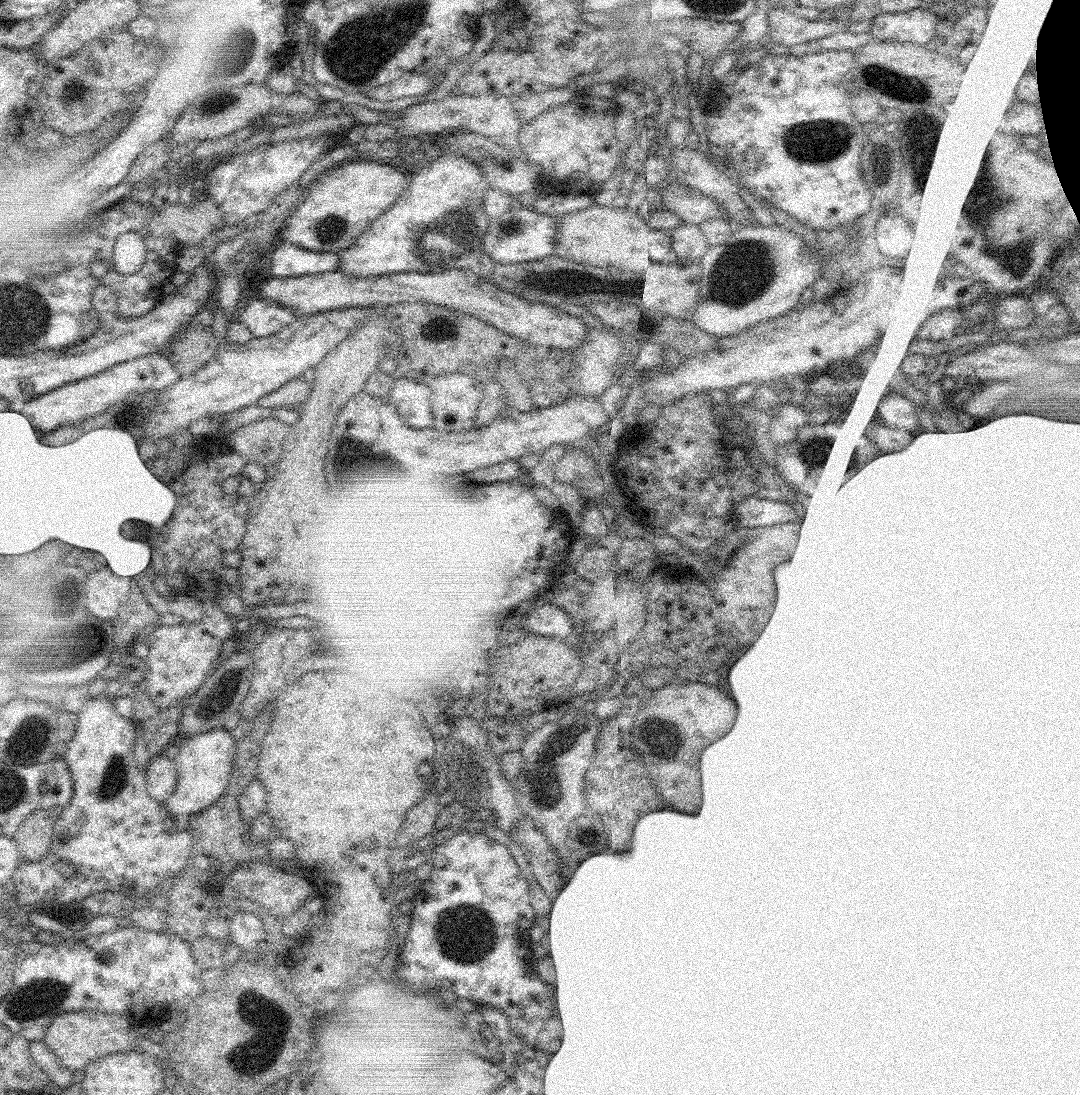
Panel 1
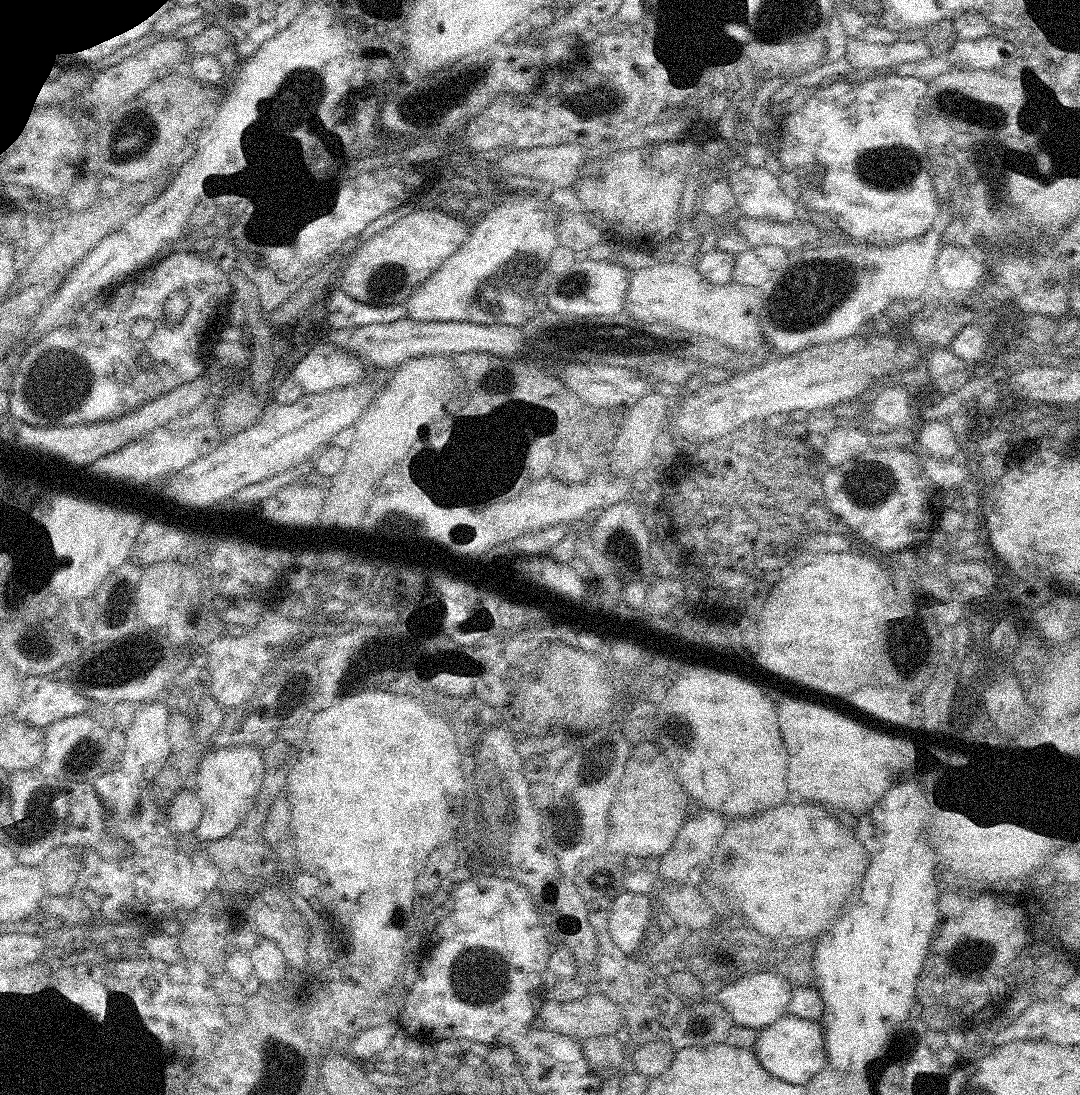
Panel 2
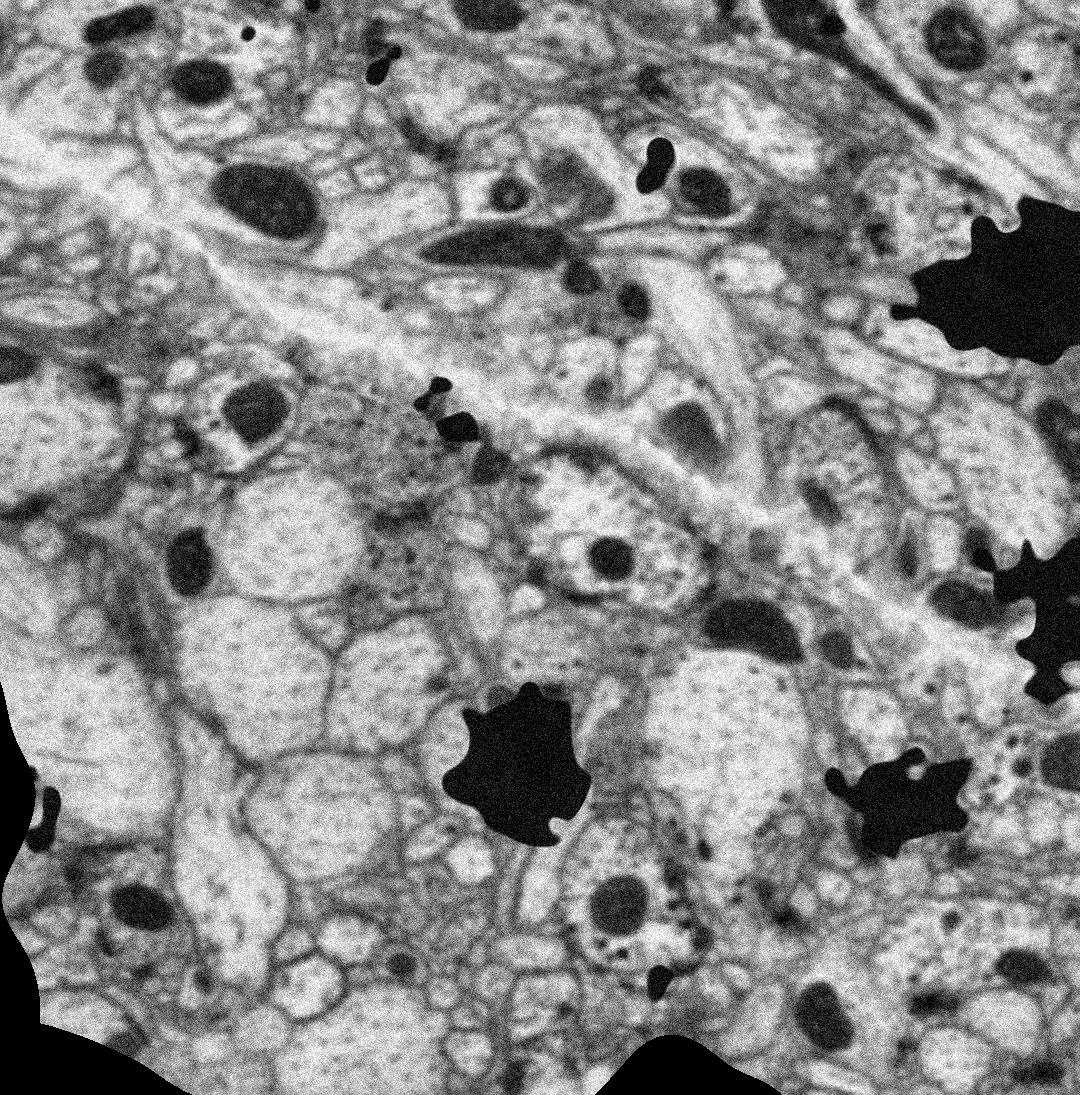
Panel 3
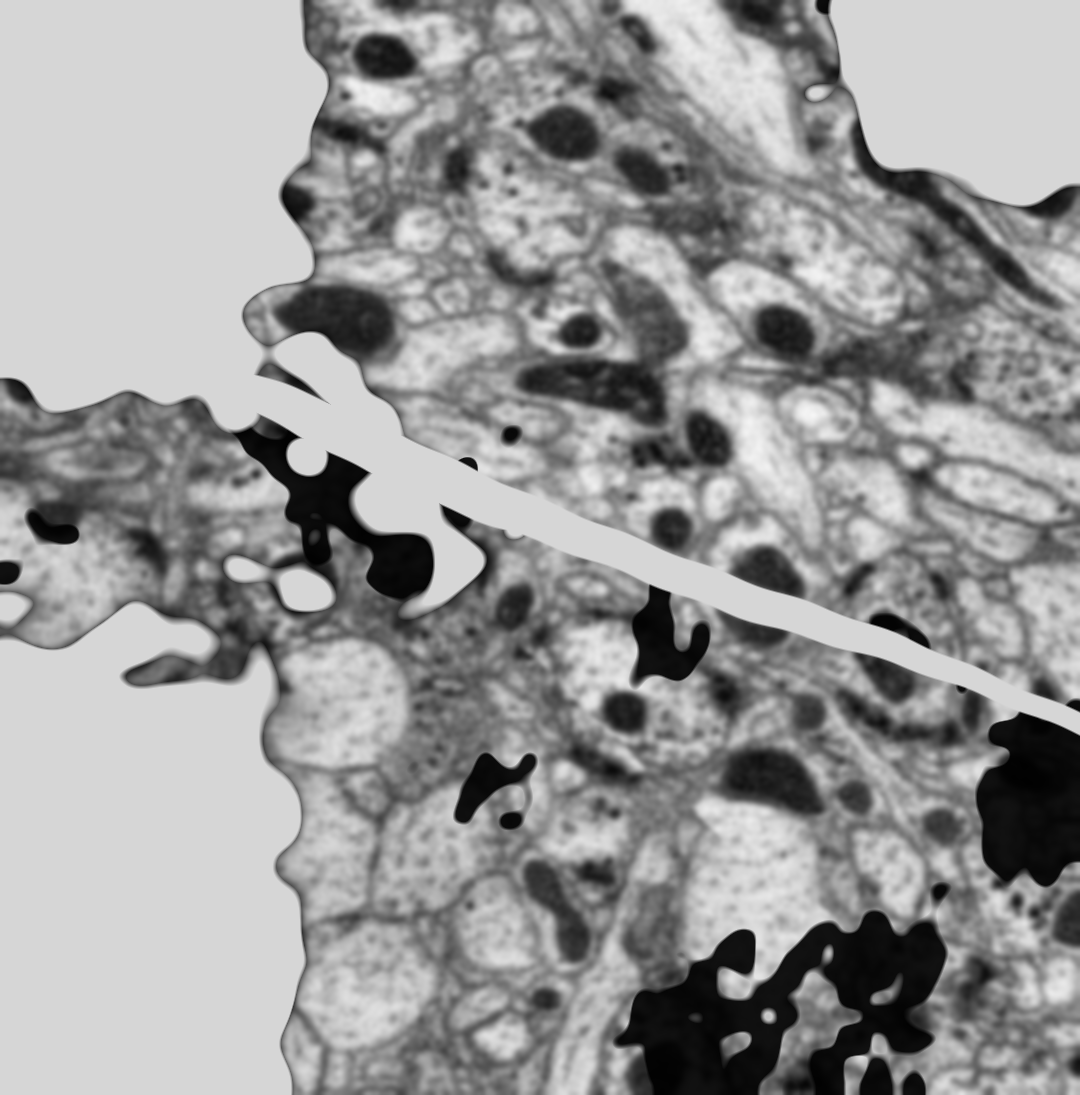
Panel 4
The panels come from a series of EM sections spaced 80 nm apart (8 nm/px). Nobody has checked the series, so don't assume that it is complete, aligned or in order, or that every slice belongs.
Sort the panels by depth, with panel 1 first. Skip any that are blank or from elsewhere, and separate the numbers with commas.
1, 2, 3, 4

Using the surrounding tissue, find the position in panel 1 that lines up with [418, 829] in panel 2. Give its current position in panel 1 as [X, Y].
[394, 794]

